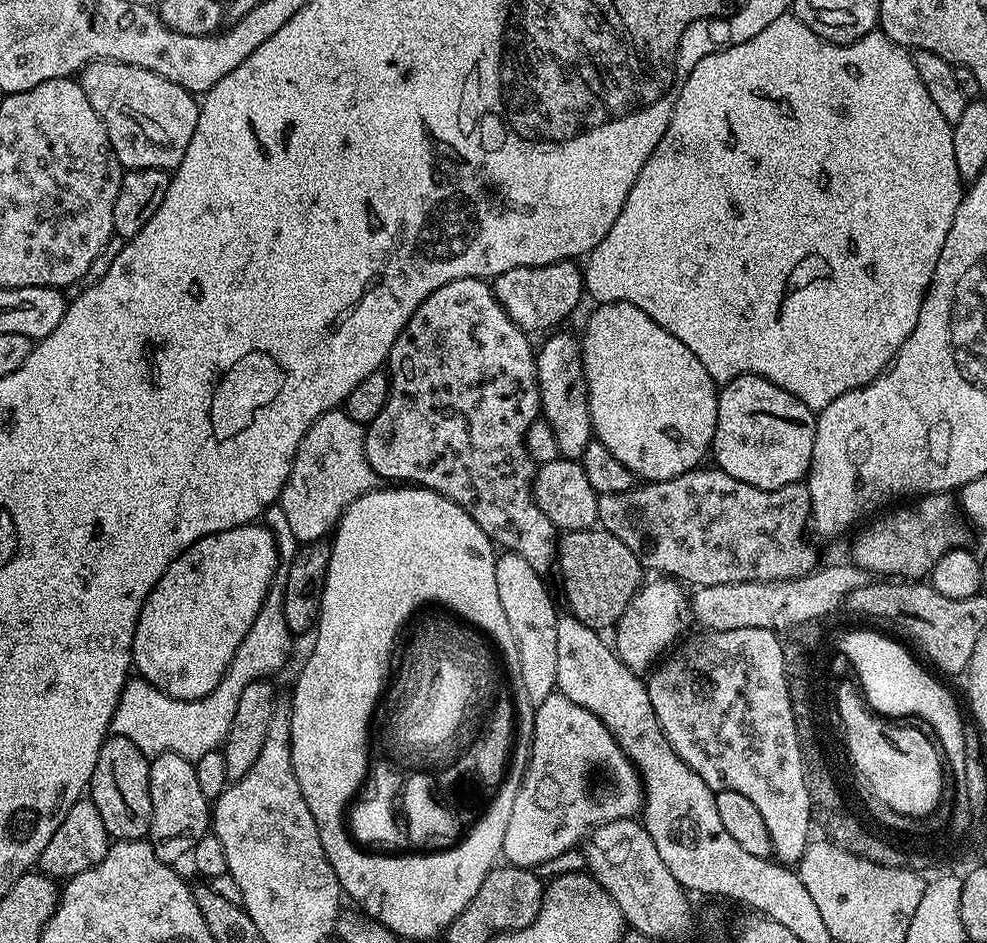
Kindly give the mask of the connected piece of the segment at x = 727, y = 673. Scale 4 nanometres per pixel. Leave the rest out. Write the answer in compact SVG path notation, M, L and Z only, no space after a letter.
M771 628L721 632L700 630L697 633L697 636L673 647L651 669L646 680L650 706L654 706L654 714L678 758L682 758L682 762L686 762L686 766L690 766L690 770L694 770L694 774L698 774L698 778L702 778L702 782L706 782L713 792L723 792L729 788L742 794L742 798L750 798L758 814L762 814L771 855L785 866L799 865L810 843L808 831L813 831L814 825L791 710L788 676L784 669L785 645Z

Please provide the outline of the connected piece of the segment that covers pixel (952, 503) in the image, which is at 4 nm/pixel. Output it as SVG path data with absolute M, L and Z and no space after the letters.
M933 492L919 497L913 504L916 504L913 508L893 507L888 510L893 512L885 511L880 514L885 516L877 515L868 522L873 524L865 523L855 533L857 536L852 544L851 563L869 574L877 572L880 578L903 578L908 582L916 582L931 573L934 562L938 562L942 554L952 548L963 548L969 543L969 525L957 501L949 493Z

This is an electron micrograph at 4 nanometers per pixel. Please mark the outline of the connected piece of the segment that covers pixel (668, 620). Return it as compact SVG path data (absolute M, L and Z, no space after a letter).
M649 579L640 591L634 594L622 618L614 625L614 651L620 661L637 674L647 673L681 639L684 616L686 620L690 612L689 597L686 592L684 596L685 589L675 579L652 579L656 580Z

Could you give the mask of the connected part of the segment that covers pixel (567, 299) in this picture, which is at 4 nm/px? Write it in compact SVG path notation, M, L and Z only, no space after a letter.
M559 260L546 266L518 266L495 277L491 286L506 314L510 314L512 321L529 334L547 333L563 325L560 323L579 306L580 299L586 296L584 274L576 260Z

